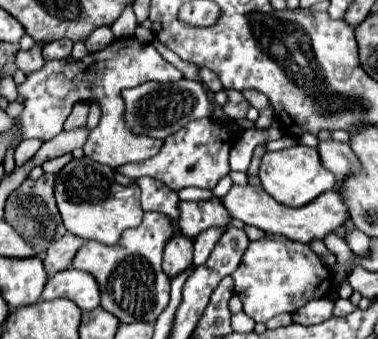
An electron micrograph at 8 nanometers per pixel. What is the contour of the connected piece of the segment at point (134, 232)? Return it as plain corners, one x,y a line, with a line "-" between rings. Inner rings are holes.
147,211
143,223
135,229
127,229
117,245
103,245
97,241
85,241
73,259
75,269
87,271
95,277
101,291
101,307
115,315
121,323
147,321
155,323
161,311
169,303
169,277
161,271
161,257
167,241
175,235
175,229
167,215

